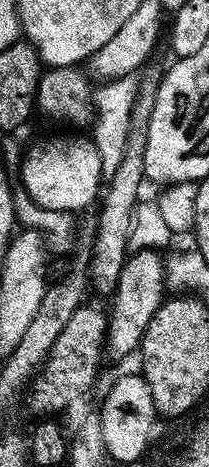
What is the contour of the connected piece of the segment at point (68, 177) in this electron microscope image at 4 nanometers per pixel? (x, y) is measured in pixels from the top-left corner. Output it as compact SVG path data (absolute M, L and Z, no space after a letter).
M83 134L71 135L75 136L43 140L31 149L28 147L22 157L21 183L33 202L45 210L75 214L82 208L89 207L91 203L94 205L100 195L101 185L105 180L101 154L97 154L97 146L88 137L86 140Z

